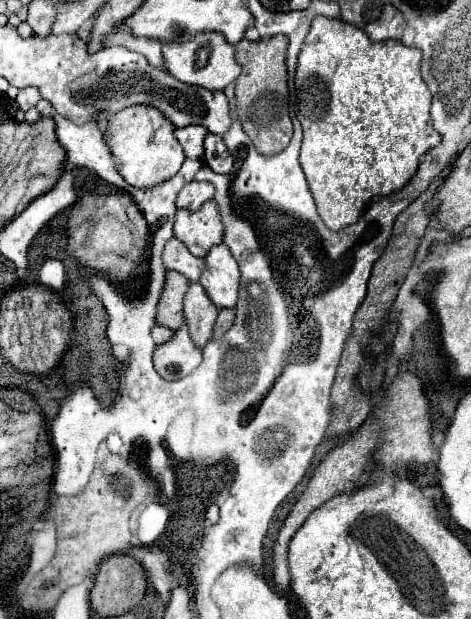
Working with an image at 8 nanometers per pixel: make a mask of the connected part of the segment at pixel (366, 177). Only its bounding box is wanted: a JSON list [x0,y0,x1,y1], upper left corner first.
[294,16,442,232]

